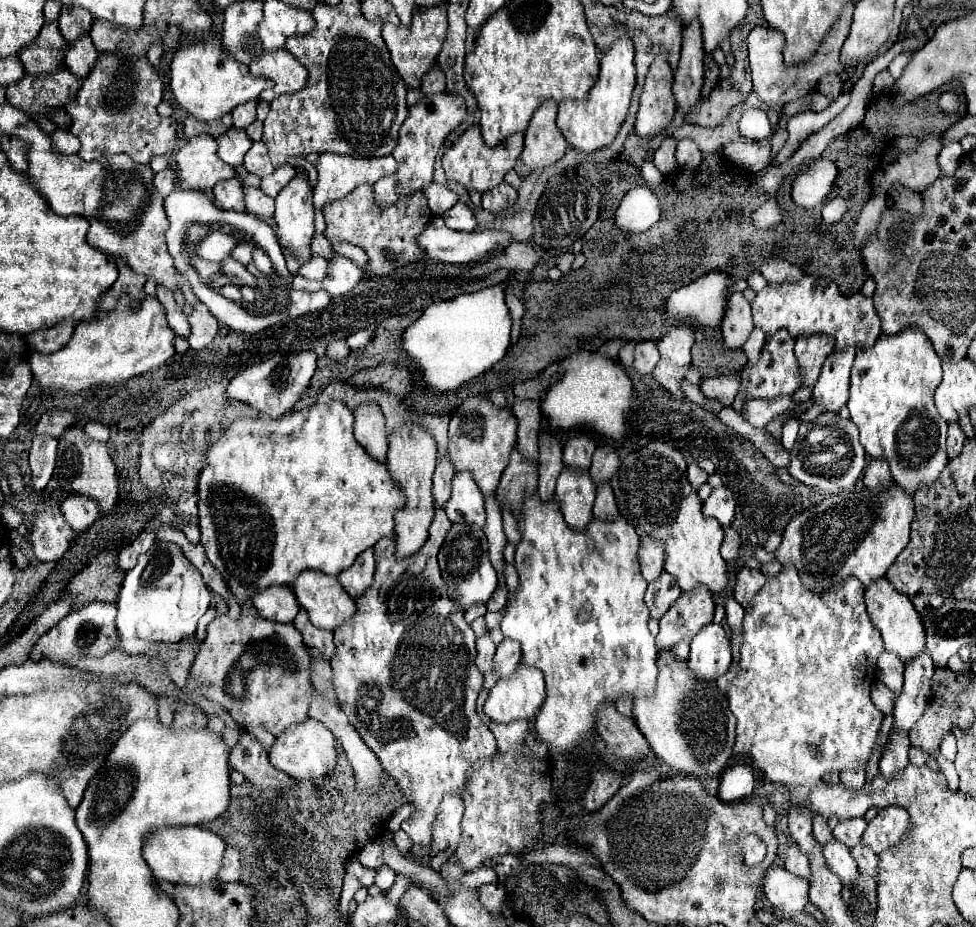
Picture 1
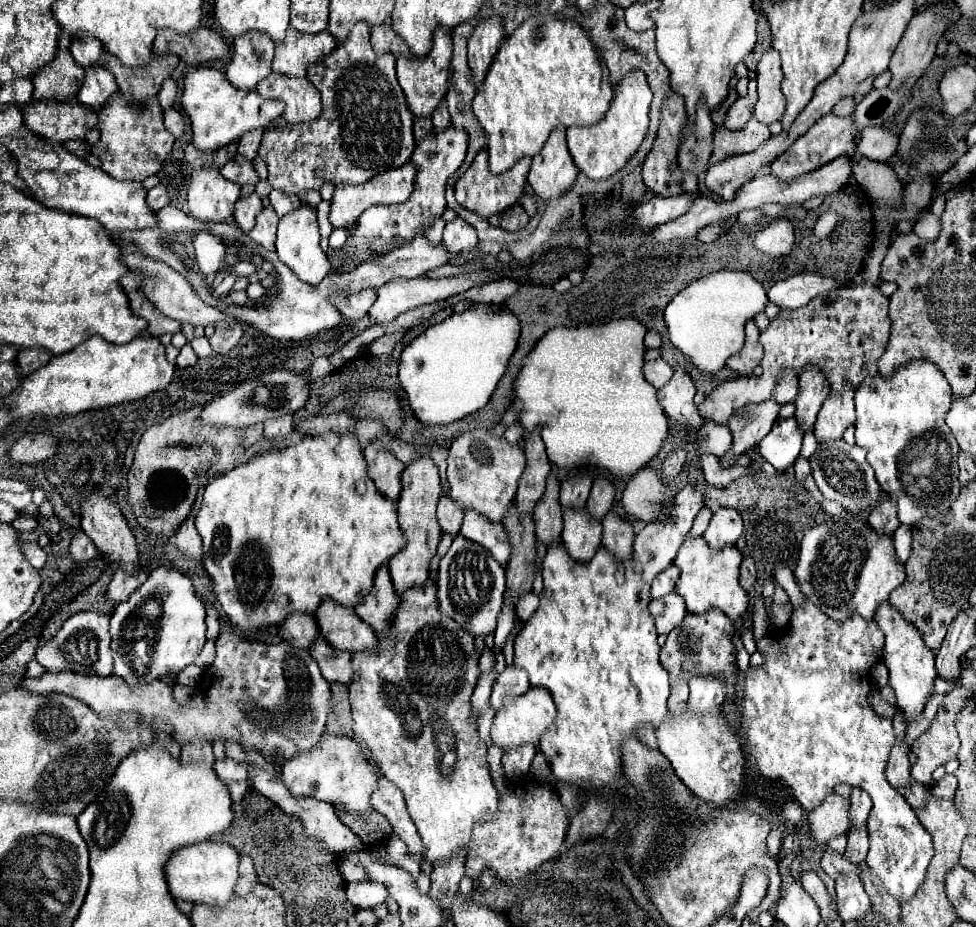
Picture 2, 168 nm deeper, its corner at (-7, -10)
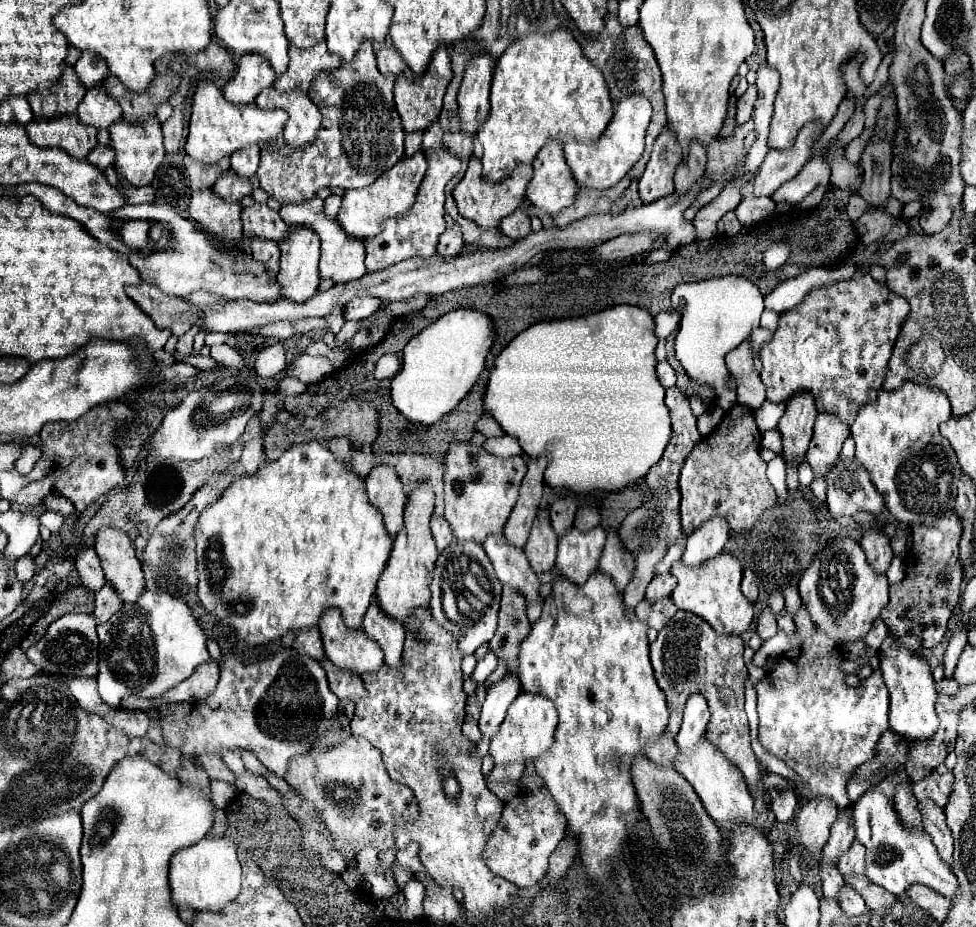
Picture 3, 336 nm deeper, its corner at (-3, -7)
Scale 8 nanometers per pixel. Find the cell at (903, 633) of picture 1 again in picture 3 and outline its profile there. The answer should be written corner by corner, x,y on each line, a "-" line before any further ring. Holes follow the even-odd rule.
887,636
885,642
879,648
881,658
881,672
885,678
885,684
891,694
891,710
889,710
889,730
905,740
927,740
937,732
939,718
935,714
935,682
931,676
929,664
911,654
907,648
901,648
899,640
895,636

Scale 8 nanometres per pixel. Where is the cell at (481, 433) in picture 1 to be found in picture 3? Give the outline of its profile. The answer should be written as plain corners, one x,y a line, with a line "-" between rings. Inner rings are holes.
451,444
447,458
445,458
445,520
449,522
453,536
457,542
483,542
491,534
501,534
503,526
517,502
519,496
519,484
527,472
527,464
521,456
515,458
497,458
485,452
481,446
473,444

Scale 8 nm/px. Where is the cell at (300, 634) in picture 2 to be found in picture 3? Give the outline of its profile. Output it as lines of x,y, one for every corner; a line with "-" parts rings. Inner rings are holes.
309,628
305,632
299,632
295,638
293,648
307,658
313,658
317,662
321,662
325,658
325,650
323,650
323,642
321,642
321,634
317,628

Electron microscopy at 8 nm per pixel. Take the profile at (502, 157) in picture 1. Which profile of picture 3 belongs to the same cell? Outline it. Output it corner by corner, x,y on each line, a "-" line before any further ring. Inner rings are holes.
473,156
469,160
469,168
467,168
463,180
453,190
453,198
457,202
459,214
467,220
473,220
483,230
489,230
489,228
497,226
505,216
509,216
511,212
515,212
523,204
525,190
527,190
527,184
529,184
531,176
533,176
533,168
529,164
519,164
515,168
513,176
505,178
501,184
489,184
481,178
481,160

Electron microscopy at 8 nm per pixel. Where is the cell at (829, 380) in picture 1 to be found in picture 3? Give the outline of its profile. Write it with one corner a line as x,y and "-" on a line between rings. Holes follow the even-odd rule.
819,412
811,446
807,450
807,462
813,468
815,478
825,478
829,470
837,464
845,438
849,438
847,424
841,424
841,420
829,416
827,412

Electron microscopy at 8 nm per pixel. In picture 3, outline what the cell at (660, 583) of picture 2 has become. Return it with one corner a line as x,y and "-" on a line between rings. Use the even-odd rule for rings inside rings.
659,574
649,582
645,598
649,602
659,602
663,598
669,598
673,594
675,586
677,586
677,580
675,580
673,574

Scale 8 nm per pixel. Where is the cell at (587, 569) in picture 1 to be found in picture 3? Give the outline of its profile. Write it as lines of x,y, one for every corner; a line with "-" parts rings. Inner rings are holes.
593,572
583,586
559,576
553,582
551,598
543,604
541,618
531,626
531,634
521,644
519,668
523,690
549,698
559,712
553,748
535,760
535,772
567,818
567,828
577,838
585,874
607,886
611,862
623,854
629,828
639,816
639,800
631,784
631,762
645,754
647,742
665,732
669,720
665,694
657,686
649,662
647,626
637,620
633,610
625,608
613,580
603,572

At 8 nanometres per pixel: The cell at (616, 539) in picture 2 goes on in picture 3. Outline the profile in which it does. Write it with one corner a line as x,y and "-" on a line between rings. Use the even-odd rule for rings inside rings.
607,530
607,544
605,544
605,552
601,556
599,570
603,574
611,576
611,580
615,582
619,592
623,592
625,586
631,582
635,562
633,562
633,556
629,552
625,552
625,548
621,548
621,542
619,542
619,536
615,530

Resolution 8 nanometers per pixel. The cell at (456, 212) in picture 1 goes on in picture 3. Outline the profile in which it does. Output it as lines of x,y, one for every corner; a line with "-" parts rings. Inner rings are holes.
455,224
453,228
449,228
449,230
445,230
445,232
441,234
437,252
439,252
439,256
459,256
461,250
463,250
461,228

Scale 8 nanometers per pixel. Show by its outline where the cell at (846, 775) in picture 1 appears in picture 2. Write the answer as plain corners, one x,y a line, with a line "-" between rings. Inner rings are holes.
853,787
849,799
851,799
851,821
853,821
853,827
857,827
867,821
871,811
871,799
867,793
863,793
857,787

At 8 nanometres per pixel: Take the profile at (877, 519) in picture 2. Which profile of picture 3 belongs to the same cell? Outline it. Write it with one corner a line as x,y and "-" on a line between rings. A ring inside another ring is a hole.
869,530
861,538
861,546
865,550
865,556
867,556
867,562
871,564
871,568
879,574
885,574
893,560
893,550
889,546
889,538
877,530

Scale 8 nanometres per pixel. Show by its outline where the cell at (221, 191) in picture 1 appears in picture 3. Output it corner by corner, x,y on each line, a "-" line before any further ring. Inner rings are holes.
253,204
251,208
245,208
241,218
243,218
243,232
247,238
273,240
277,244
287,238
289,226
267,204

